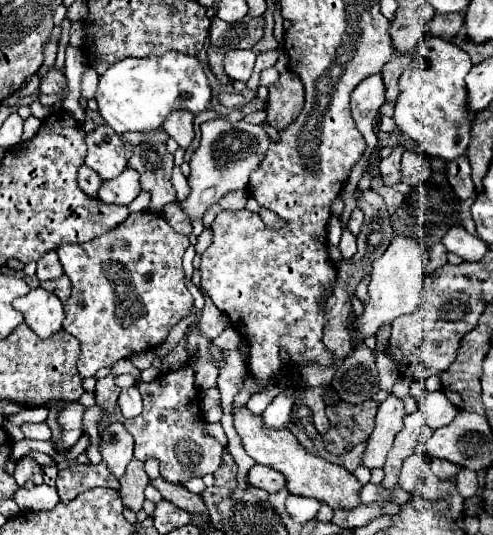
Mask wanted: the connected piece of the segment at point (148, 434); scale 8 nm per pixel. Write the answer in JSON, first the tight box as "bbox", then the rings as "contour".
{"bbox":[124,366,224,484],"contour":[[[182,366],[176,372],[158,376],[154,382],[138,384],[138,390],[144,400],[144,412],[124,422],[126,430],[136,440],[134,458],[156,458],[160,462],[160,476],[174,484],[184,484],[188,478],[216,472],[222,462],[224,448],[204,432],[204,420],[196,400],[198,390],[194,384],[194,370],[190,366]]]}

